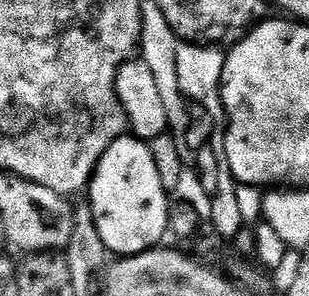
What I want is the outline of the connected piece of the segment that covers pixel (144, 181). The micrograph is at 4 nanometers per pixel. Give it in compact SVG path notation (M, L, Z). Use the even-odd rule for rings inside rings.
M124 136L109 144L91 175L90 194L95 227L112 255L144 254L162 243L159 241L167 234L169 192L161 184L157 164L153 164L153 152L144 139Z

